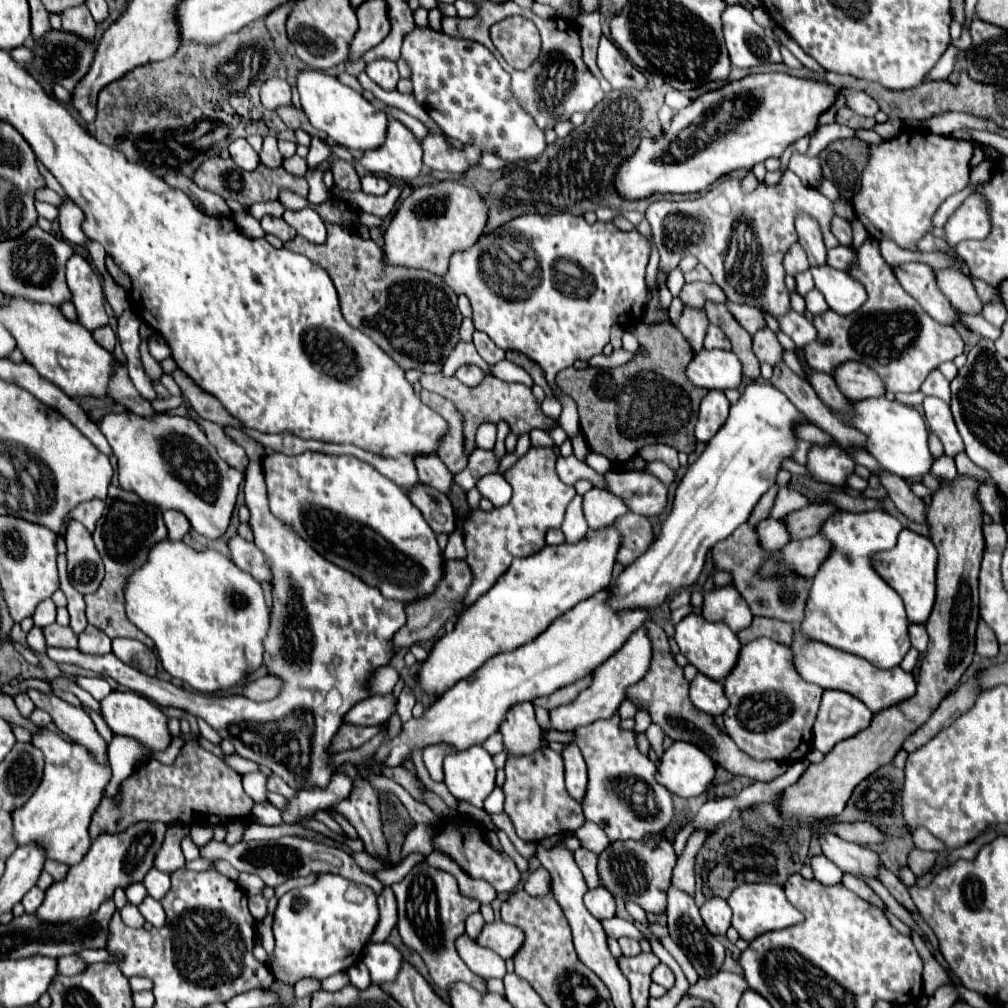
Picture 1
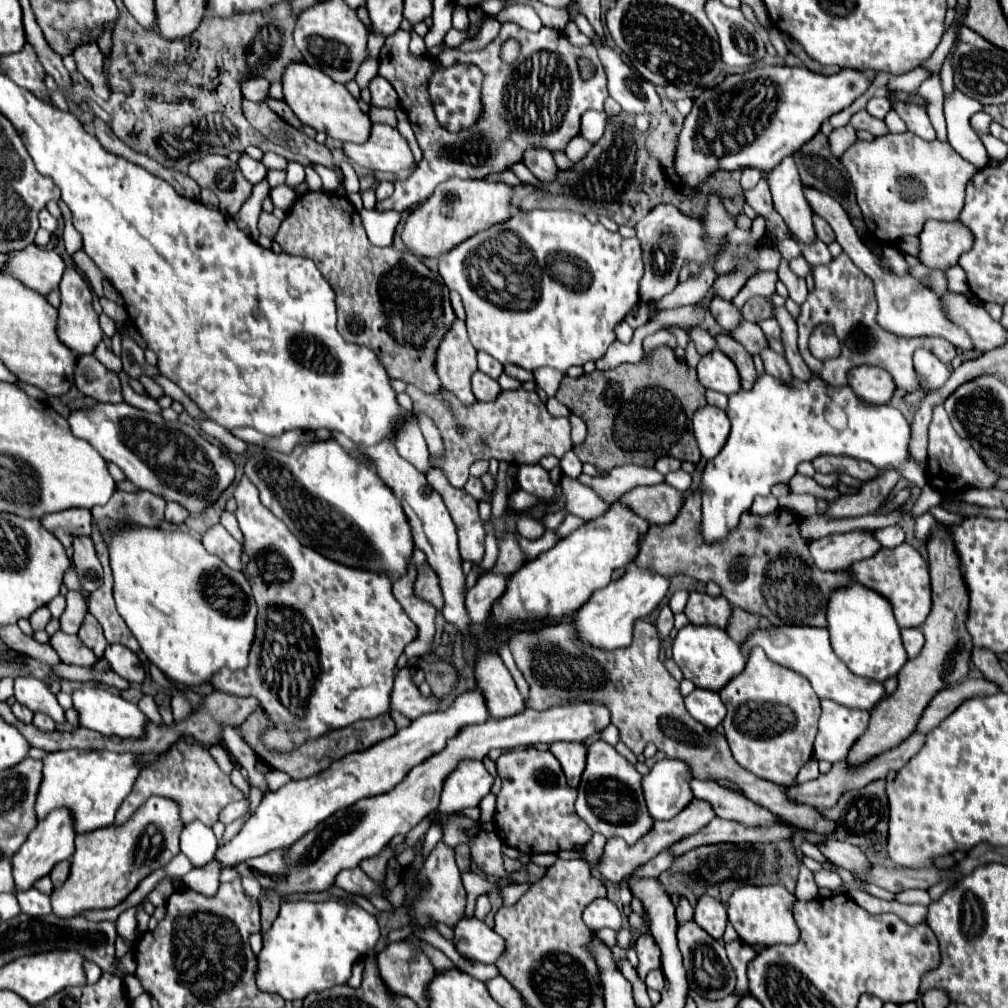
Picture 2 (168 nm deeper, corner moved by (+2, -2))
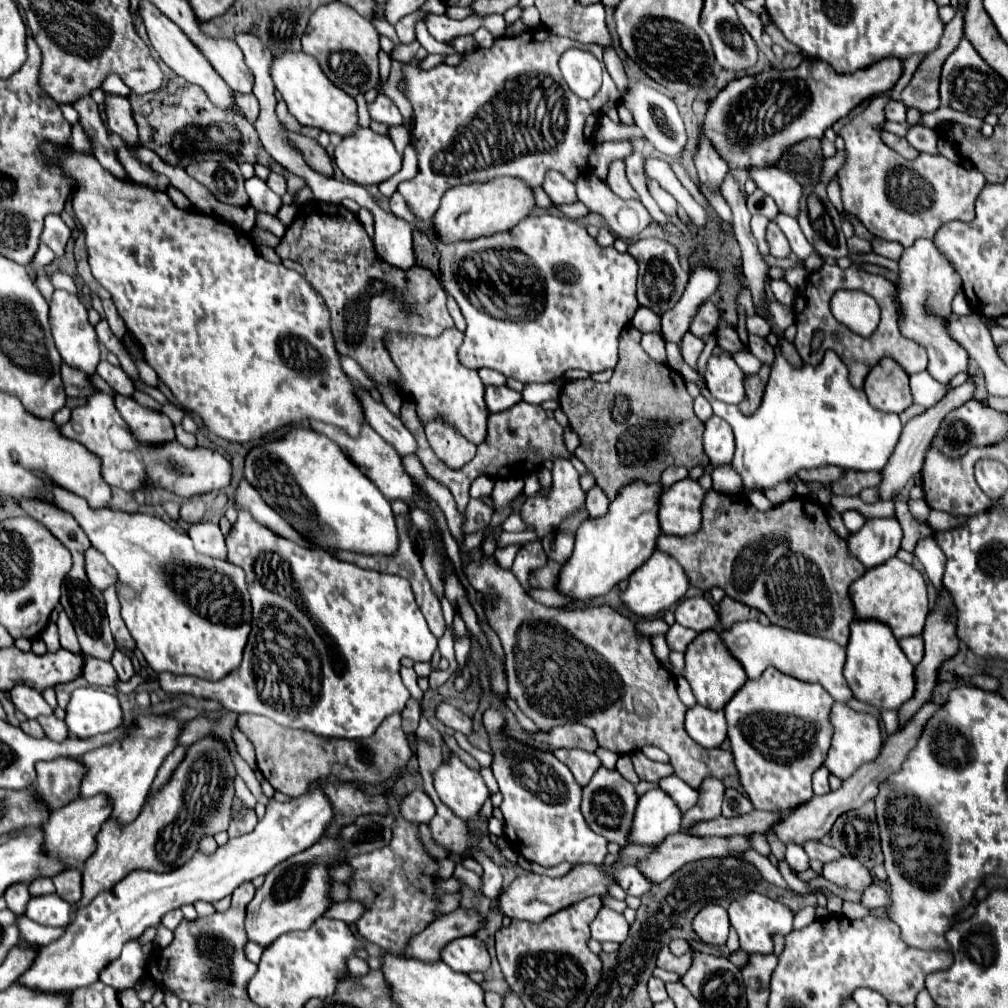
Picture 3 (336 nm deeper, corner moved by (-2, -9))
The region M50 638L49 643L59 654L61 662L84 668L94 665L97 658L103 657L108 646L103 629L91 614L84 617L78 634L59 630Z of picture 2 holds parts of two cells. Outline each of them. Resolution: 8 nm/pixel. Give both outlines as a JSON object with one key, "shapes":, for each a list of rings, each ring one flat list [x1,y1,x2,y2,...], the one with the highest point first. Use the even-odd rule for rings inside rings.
{"shapes":[[[88,614,84,617,83,624,80,625,78,632,79,639,85,644,92,653,98,658,103,657,108,641,105,639,104,631,100,627,93,615]],[[59,630,50,636,49,643,55,652,59,654,60,661,86,668,95,664,96,659,91,649,89,649,79,639,78,634,68,634]]]}

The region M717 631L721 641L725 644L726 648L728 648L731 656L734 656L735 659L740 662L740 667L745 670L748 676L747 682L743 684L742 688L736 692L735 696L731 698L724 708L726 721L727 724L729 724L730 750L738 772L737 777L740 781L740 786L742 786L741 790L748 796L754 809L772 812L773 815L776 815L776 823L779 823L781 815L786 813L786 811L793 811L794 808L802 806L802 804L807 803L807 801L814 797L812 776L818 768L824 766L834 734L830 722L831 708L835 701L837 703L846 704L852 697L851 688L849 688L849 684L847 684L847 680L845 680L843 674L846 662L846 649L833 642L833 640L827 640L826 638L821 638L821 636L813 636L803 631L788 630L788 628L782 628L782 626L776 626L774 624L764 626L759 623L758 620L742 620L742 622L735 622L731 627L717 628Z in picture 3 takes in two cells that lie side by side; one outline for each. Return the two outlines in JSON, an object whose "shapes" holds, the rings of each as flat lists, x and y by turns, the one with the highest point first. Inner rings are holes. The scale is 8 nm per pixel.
{"shapes":[[[742,620,731,627,717,628,717,631,731,656,740,662,748,679,758,679,766,668,772,667,799,681,821,684,837,703,846,704,852,697,851,688,843,674,846,649,833,640,774,624,764,626,758,620]],[[770,667,765,669,760,678,748,679,725,705,730,750,741,790,748,796,754,809,776,815,776,823,779,823,781,815,786,811,793,811,814,797,812,776,818,768,824,766,831,747,834,731,830,713,835,701,821,684,799,681]]]}

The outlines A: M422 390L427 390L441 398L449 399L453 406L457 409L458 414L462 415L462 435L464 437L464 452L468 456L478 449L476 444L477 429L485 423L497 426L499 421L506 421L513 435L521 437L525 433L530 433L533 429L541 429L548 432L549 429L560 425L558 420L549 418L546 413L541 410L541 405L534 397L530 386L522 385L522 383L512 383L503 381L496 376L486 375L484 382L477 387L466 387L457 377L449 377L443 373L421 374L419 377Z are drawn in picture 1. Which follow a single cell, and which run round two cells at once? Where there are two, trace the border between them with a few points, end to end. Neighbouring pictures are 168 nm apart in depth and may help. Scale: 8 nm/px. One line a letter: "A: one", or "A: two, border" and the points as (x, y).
A: one

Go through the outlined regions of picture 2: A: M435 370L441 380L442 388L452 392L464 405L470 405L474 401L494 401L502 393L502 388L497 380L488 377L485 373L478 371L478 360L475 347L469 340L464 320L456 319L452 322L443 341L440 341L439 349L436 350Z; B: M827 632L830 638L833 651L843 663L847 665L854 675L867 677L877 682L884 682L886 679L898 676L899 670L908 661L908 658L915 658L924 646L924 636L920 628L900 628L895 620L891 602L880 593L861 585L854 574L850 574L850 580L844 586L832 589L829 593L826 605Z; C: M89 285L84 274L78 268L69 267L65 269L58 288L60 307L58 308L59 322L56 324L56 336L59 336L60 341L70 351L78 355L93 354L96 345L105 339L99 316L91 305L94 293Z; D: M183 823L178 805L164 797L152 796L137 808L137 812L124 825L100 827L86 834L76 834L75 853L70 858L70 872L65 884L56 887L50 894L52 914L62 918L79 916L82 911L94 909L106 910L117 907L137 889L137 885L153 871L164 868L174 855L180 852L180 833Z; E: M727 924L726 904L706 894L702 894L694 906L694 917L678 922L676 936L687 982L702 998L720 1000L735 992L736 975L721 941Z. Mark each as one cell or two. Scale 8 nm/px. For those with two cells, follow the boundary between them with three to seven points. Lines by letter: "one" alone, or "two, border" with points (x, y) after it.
A: two, border (477, 369), (470, 377), (471, 392), (476, 399)
B: two, border (900, 628), (902, 645), (908, 657)
C: one
D: one
E: two, border (693, 918), (704, 930), (720, 941)

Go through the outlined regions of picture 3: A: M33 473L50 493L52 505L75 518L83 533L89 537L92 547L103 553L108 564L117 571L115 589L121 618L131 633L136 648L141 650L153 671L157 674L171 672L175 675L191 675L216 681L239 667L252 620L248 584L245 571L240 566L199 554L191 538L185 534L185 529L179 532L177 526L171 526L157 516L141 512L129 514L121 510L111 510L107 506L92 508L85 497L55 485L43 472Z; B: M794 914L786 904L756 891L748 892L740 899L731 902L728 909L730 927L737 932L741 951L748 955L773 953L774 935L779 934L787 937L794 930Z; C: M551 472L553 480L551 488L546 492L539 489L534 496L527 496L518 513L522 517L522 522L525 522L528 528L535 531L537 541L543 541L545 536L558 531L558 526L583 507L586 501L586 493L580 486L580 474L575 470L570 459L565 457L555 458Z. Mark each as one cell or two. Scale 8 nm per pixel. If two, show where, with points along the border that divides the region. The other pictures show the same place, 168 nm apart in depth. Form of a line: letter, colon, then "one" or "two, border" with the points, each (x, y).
A: one
B: one
C: one

